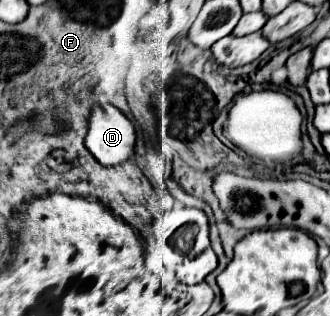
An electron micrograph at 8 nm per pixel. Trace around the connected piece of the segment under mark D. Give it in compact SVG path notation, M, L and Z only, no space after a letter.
M94 106L86 148L102 166L118 166L134 154L134 124L114 106Z

